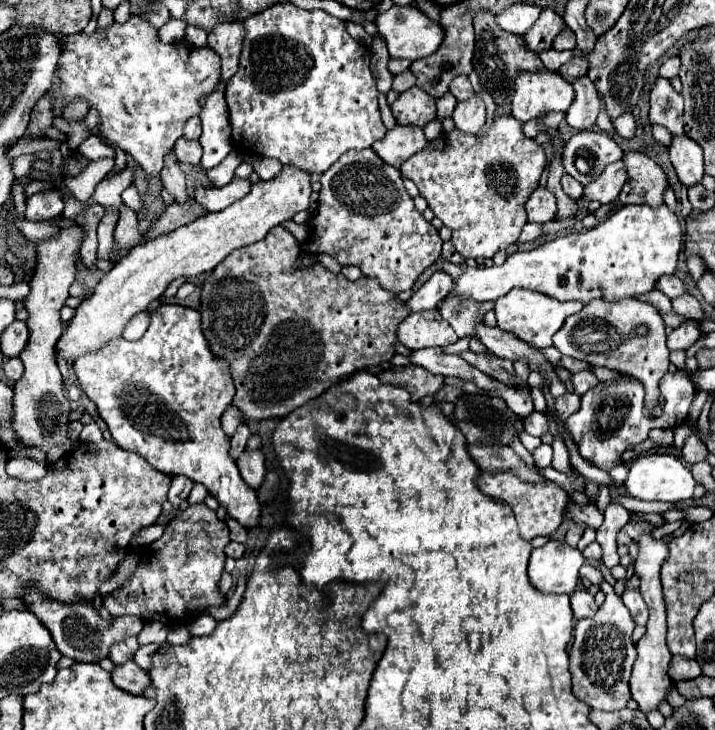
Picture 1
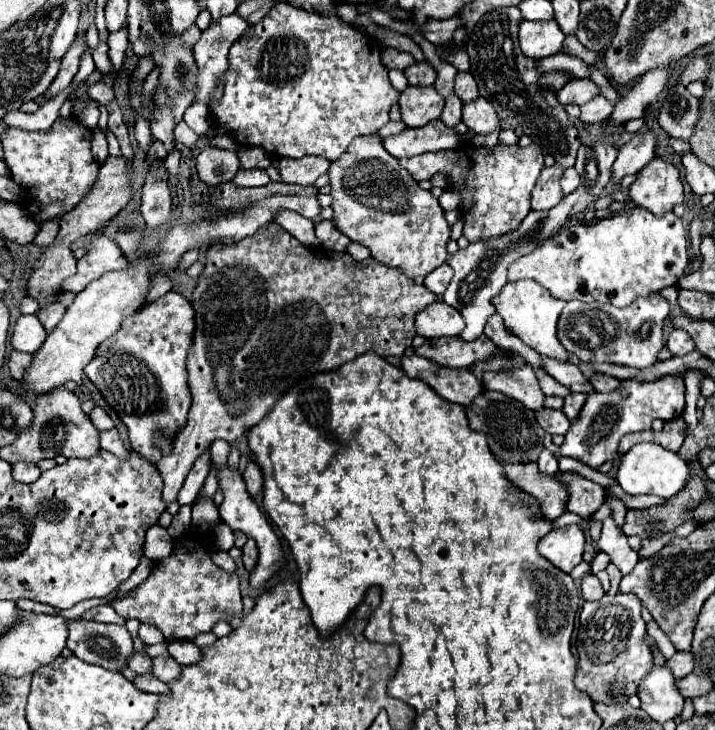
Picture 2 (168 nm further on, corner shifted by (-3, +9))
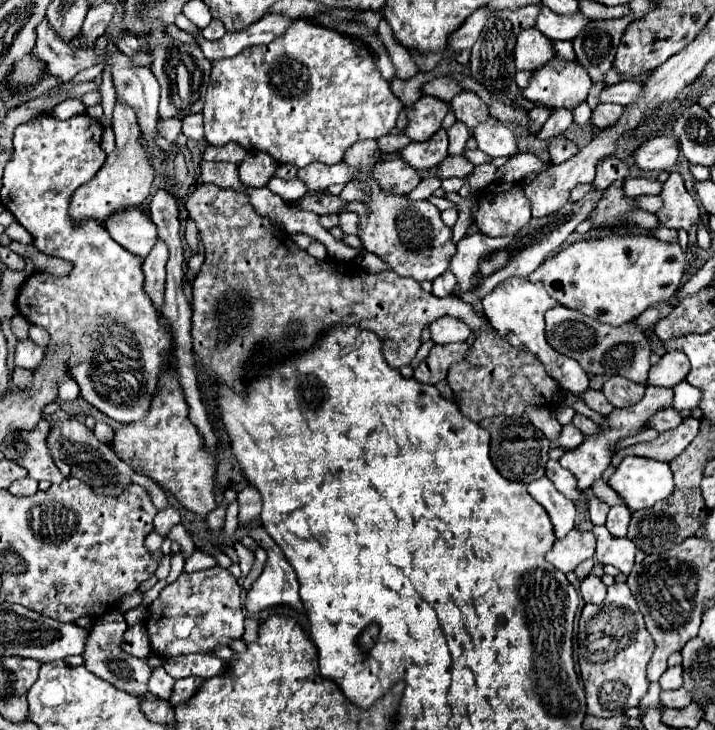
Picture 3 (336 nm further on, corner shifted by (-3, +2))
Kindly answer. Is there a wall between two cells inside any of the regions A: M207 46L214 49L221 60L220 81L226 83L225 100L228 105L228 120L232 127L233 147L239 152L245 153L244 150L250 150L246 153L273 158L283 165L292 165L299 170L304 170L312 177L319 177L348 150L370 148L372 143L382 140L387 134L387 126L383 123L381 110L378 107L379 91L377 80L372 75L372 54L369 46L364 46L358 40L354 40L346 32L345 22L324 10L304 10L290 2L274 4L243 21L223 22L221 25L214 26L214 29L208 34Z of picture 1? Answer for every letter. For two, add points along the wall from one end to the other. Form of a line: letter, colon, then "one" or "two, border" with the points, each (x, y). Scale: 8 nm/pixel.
A: two, border (243, 21), (245, 34), (242, 40), (237, 69), (226, 83)

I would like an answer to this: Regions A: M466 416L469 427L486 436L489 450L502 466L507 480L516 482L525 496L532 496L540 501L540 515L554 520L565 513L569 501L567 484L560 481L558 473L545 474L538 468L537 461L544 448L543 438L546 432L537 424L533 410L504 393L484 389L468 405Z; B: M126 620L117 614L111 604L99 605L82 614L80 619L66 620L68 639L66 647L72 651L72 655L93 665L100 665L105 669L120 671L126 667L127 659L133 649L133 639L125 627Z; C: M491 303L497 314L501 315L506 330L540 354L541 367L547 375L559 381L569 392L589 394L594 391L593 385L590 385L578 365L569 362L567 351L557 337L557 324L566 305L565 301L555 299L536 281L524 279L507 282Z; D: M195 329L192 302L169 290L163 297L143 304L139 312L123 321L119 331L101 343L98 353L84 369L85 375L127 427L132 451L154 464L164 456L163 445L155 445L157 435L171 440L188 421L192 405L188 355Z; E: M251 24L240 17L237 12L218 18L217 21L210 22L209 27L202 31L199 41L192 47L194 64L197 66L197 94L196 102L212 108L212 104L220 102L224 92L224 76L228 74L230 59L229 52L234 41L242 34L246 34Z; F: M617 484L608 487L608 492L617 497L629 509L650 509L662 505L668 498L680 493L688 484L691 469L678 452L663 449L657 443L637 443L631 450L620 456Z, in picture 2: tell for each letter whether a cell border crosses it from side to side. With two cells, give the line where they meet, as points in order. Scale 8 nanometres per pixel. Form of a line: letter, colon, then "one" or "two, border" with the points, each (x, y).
A: two, border (497, 459), (517, 461), (536, 462)
B: two, border (82, 618), (103, 621), (124, 624)
C: two, border (540, 356), (546, 355), (567, 360)
D: one
E: one
F: two, border (617, 484), (630, 495), (650, 493), (657, 494), (666, 499)

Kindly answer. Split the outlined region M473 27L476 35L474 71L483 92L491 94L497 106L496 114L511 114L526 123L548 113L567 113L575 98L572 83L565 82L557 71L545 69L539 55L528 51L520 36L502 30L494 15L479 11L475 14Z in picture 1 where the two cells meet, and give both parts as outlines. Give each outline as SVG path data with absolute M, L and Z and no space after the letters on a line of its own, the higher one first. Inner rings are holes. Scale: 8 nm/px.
M479 11L473 21L475 28L475 48L472 60L474 71L478 75L484 93L491 94L495 105L496 114L510 114L511 95L515 87L515 78L521 72L531 73L545 70L542 60L534 51L525 48L525 42L520 36L502 30L496 24L494 15Z
M557 71L521 72L515 78L510 114L526 123L548 113L567 113L574 98L572 83L565 82Z

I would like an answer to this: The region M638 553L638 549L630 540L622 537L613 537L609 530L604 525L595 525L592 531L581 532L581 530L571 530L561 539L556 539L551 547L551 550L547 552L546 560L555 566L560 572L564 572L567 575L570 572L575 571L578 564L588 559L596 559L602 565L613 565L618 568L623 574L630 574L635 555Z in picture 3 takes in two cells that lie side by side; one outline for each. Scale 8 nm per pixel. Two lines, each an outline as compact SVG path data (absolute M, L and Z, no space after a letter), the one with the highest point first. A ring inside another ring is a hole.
M595 525L593 534L596 538L594 558L602 565L613 565L623 574L630 574L638 549L630 540L613 537L604 525Z
M574 528L563 538L556 539L547 552L546 560L567 575L575 571L581 562L594 559L595 551L596 538L593 531L581 532Z

